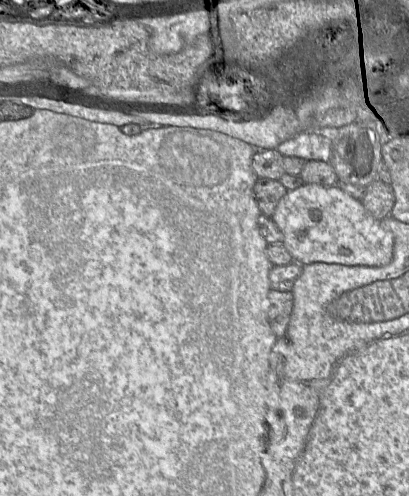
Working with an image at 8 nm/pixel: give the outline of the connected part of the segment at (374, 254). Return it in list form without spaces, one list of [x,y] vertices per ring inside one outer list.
[[[303,184],[289,190],[271,218],[284,236],[282,244],[300,265],[321,262],[376,267],[388,264],[393,258],[392,232],[365,209],[361,200],[338,185]]]

